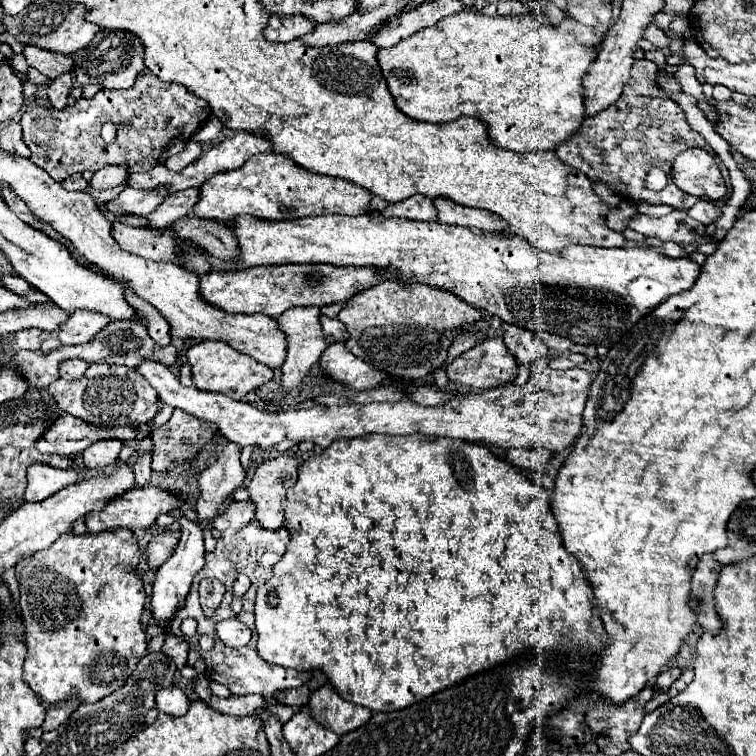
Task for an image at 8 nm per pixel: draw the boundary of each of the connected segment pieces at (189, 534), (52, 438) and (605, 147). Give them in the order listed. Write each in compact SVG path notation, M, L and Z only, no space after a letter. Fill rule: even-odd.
M180 518L182 524L182 538L178 548L174 550L174 554L170 556L170 560L166 560L158 570L156 570L156 578L154 578L154 592L152 592L152 616L156 620L160 620L160 626L164 626L166 620L170 620L176 612L178 602L182 602L192 586L194 576L202 570L204 566L204 540L202 540L202 528L196 522L190 522L186 518Z
M64 414L54 422L50 430L36 442L36 448L40 452L54 452L54 454L80 454L90 444L98 440L134 440L138 434L138 428L94 428L84 424L80 418L74 418L70 414Z
M646 59L635 60L630 78L624 84L622 96L618 102L608 106L606 112L600 112L592 118L586 118L576 134L572 134L562 146L558 146L558 158L578 170L582 170L590 180L600 178L604 184L614 188L620 196L628 198L630 202L648 202L648 204L666 204L674 210L688 210L698 202L698 198L690 198L682 194L668 178L668 186L660 192L652 192L642 186L644 176L650 168L660 168L670 174L670 162L674 154L680 154L690 148L702 148L714 156L722 176L726 178L727 192L732 193L732 185L728 168L711 146L697 132L688 125L684 112L674 100L666 98L662 90L654 86L657 65Z

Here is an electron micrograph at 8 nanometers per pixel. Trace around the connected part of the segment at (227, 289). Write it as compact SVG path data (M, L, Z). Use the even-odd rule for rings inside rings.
M286 264L286 266L252 266L246 270L210 272L200 278L200 296L214 308L228 314L266 314L278 318L294 306L326 306L346 302L354 294L378 282L374 270L358 270L354 266L314 266L314 264Z

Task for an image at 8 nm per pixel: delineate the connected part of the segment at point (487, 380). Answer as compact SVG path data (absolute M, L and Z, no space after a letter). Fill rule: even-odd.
M502 338L482 340L446 368L446 376L452 382L480 390L508 384L516 378L516 374L516 358L508 352Z

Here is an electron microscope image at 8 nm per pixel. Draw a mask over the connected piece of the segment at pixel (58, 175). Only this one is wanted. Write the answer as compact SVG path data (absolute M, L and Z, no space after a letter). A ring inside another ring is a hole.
M142 72L128 90L100 90L94 98L82 98L74 106L50 112L48 116L28 110L22 114L20 124L24 142L32 150L30 162L46 170L56 182L62 182L72 174L82 174L84 170L96 172L108 164L128 166L130 172L146 172L158 162L164 150L178 140L192 138L208 118L210 106L184 86L168 84L150 72ZM104 122L112 122L118 128L118 136L112 144L106 144L100 136Z

